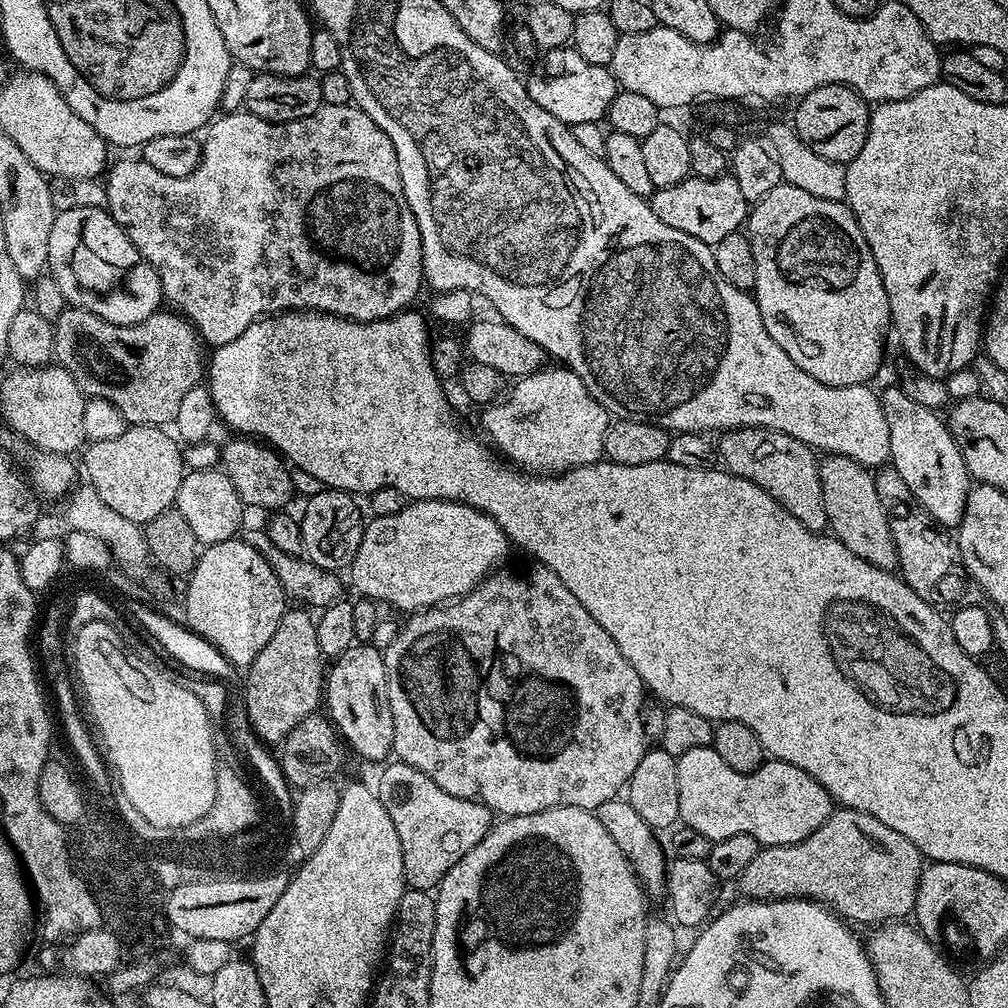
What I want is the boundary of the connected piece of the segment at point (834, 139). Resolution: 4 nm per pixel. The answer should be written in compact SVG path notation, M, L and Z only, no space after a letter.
M827 84L818 86L817 90L812 90L799 97L794 112L794 121L792 127L798 134L804 144L810 146L819 157L826 158L835 164L847 165L858 156L859 151L866 144L866 135L869 133L869 118L871 116L871 107L857 92L845 84Z

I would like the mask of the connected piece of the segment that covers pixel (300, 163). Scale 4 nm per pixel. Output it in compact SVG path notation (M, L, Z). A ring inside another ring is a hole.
M355 103L342 106L323 104L310 118L298 118L294 122L275 124L258 118L246 110L224 112L217 115L207 125L202 136L200 164L190 174L182 178L170 178L154 170L143 158L120 160L111 165L106 172L104 189L108 195L107 211L112 213L114 222L126 230L130 242L156 268L164 300L179 315L183 316L196 329L205 345L219 346L234 342L256 320L269 314L281 312L328 312L331 316L342 316L345 320L385 320L409 307L408 304L420 292L420 284L425 283L424 263L422 262L422 238L418 222L406 202L402 190L402 178L398 170L398 154L384 131L374 123Z

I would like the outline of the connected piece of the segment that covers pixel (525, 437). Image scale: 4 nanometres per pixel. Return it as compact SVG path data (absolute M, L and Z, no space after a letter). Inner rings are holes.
M545 366L534 374L519 377L513 383L516 385L513 388L511 385L503 398L487 405L480 416L485 432L483 435L490 441L491 447L505 461L533 474L559 474L578 466L597 463L604 456L604 439L610 423L607 410L588 393L578 374L574 374L571 368L552 367L556 368Z

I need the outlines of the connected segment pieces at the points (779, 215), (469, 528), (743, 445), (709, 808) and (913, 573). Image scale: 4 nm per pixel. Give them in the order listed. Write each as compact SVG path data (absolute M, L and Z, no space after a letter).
M782 182L778 186L774 186L774 190L770 190L770 194L766 194L751 205L746 221L746 235L754 250L754 266L758 270L754 299L770 338L774 338L774 342L778 342L778 346L782 346L782 350L786 350L786 354L790 354L792 361L798 366L802 366L802 370L806 370L806 374L810 374L810 378L818 378L818 382L822 382L826 386L868 384L871 376L879 370L880 359L884 356L884 331L892 324L892 311L886 294L886 286L882 282L882 274L874 262L874 254L870 254L870 246L847 203L816 198L812 194L807 194L806 190Z
M414 500L398 514L377 516L367 521L362 542L350 565L352 584L361 597L401 608L404 614L415 614L425 608L449 603L473 592L508 556L508 535L484 512L456 500Z
M730 428L718 440L718 456L724 459L723 467L754 486L762 486L806 530L820 534L828 528L826 510L822 502L822 478L820 477L820 460L817 453L808 444L790 438L769 428Z
M699 748L686 750L686 754L676 757L678 766L678 810L683 827L693 828L706 834L713 842L722 838L730 838L734 834L750 834L762 846L769 844L793 844L802 842L834 811L834 801L830 793L806 770L798 770L798 766L790 766L790 762L782 762L771 758L753 772L730 770L726 762L714 749Z
M881 466L875 469L878 498L882 498L882 506L888 515L888 525L892 541L898 554L898 575L900 579L918 594L928 604L952 604L963 606L965 604L980 604L982 593L980 587L972 581L966 569L964 560L960 557L960 549L956 541L948 536L942 525L924 511L924 507L914 498L910 486L902 479L902 474L891 466Z

